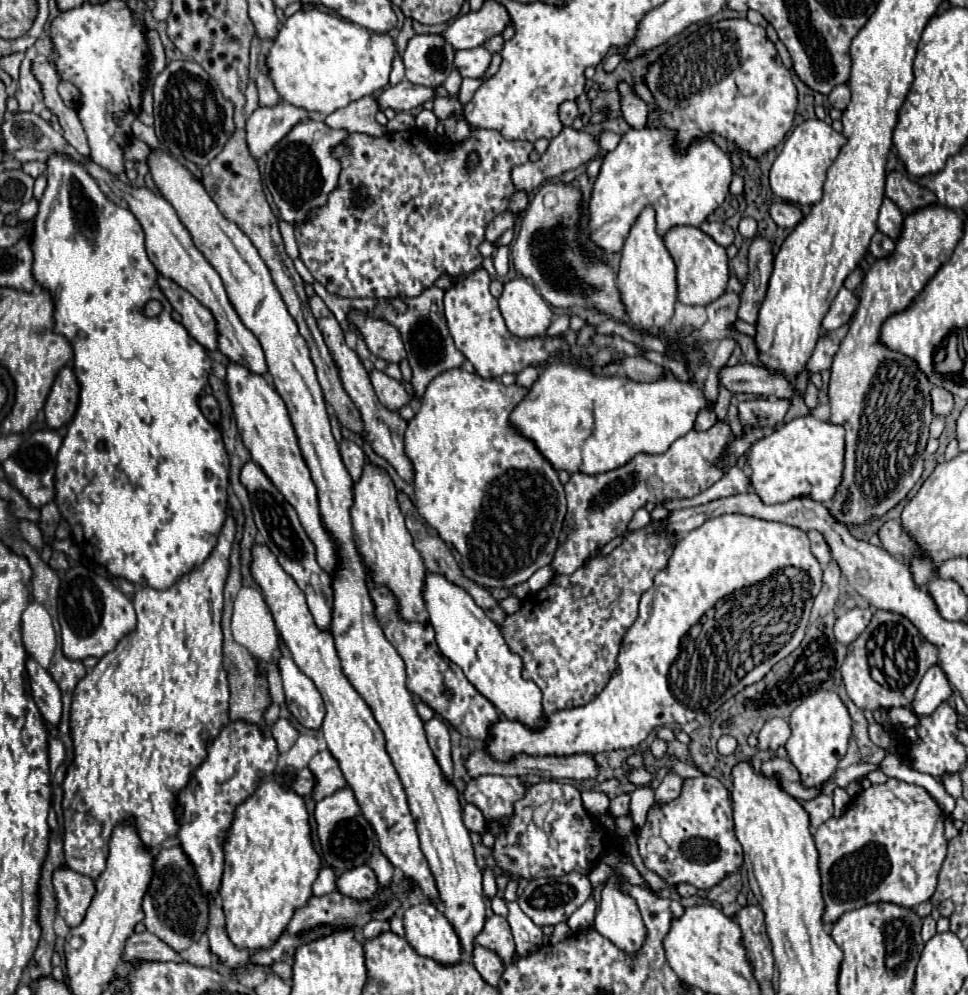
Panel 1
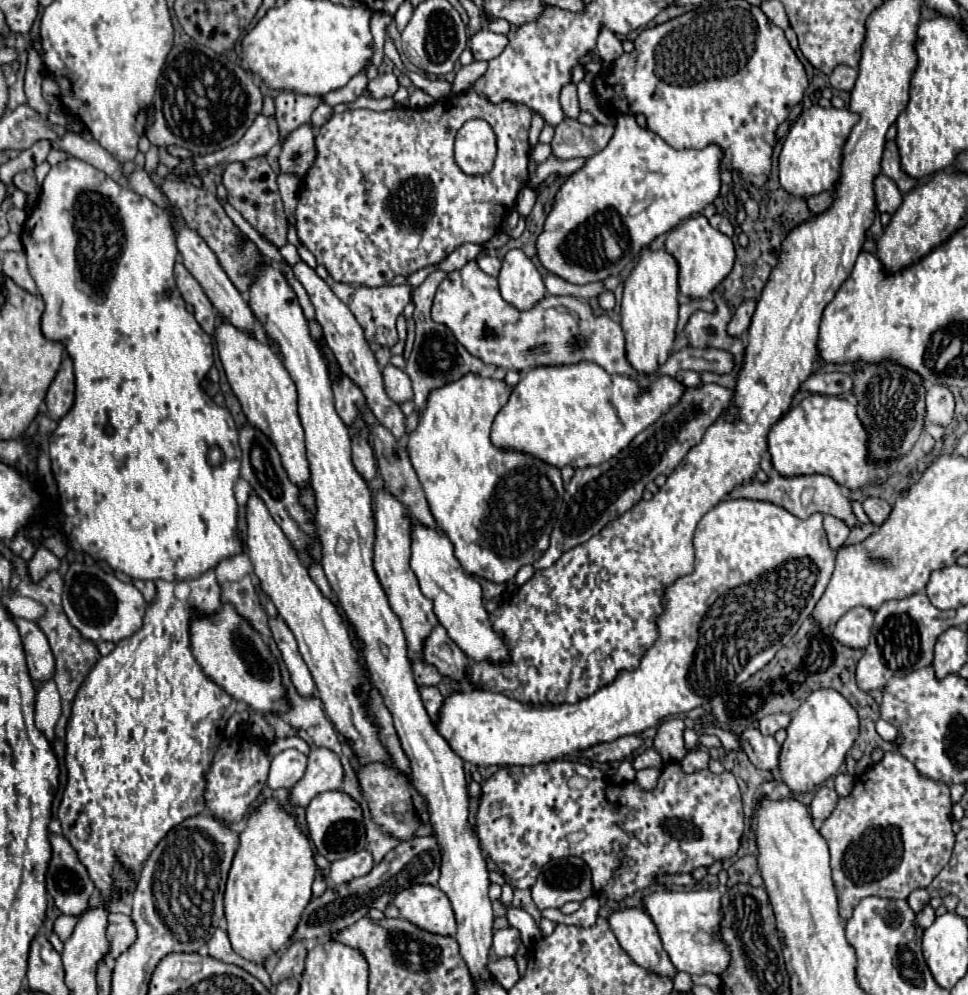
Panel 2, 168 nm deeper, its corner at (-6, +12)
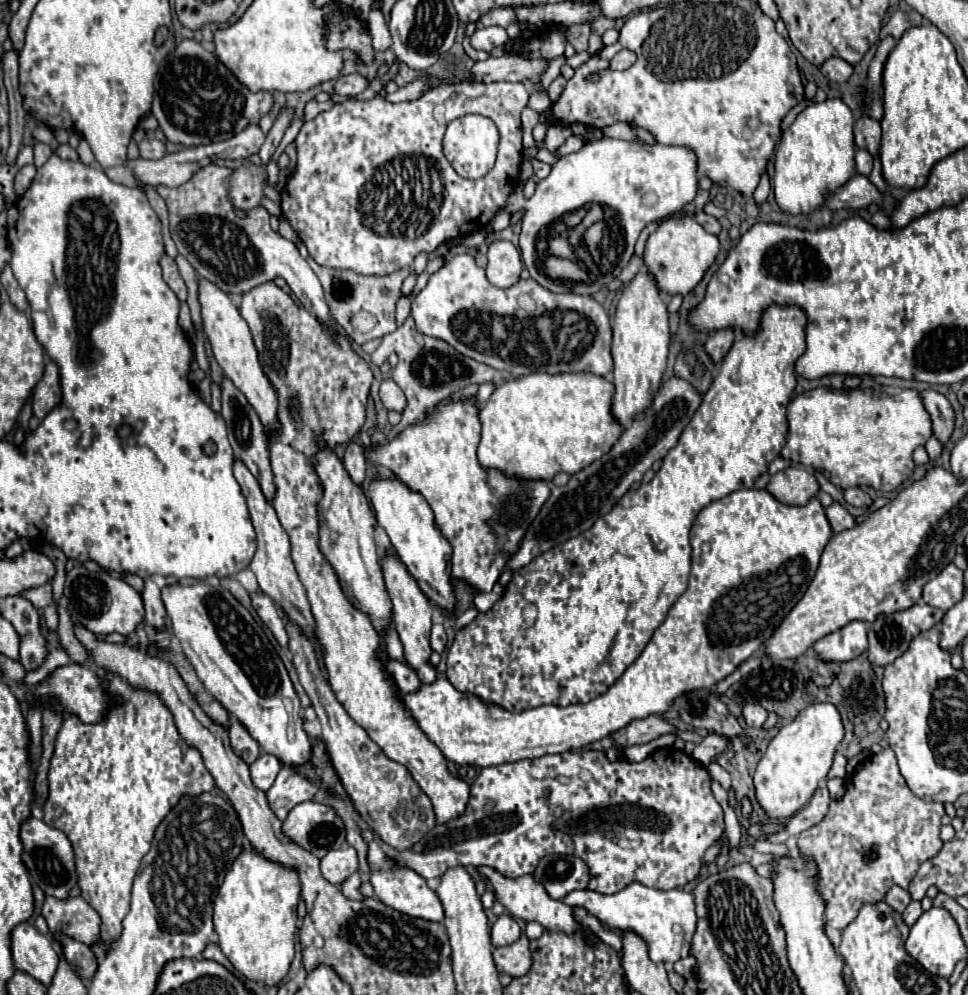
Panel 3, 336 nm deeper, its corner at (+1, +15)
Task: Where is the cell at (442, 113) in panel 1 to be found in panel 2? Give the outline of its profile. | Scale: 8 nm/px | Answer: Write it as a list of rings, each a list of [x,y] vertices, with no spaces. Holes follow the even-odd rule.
[[[473,62],[469,66],[463,66],[453,80],[453,94],[461,94],[461,92],[469,90],[473,86],[473,82],[485,74],[487,66],[489,66],[487,62]]]

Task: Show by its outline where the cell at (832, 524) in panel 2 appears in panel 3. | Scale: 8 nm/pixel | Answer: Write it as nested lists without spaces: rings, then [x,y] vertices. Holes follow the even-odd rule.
[[[834,503],[832,507],[826,509],[826,517],[830,521],[830,527],[834,533],[840,533],[844,529],[852,529],[856,523],[854,523],[854,517],[840,505],[840,503]]]

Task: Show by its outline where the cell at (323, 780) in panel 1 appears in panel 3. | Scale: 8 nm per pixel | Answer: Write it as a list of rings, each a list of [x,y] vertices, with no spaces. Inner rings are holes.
[[[284,767],[268,789],[268,805],[280,819],[284,819],[294,805],[314,799],[316,793],[318,785],[314,781],[298,773],[294,767]]]

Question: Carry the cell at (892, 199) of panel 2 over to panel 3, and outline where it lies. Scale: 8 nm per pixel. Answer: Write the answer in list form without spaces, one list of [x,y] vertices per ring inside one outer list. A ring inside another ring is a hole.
[[[858,149],[856,151],[856,173],[868,177],[870,171],[872,171],[872,157],[870,157],[870,153]]]

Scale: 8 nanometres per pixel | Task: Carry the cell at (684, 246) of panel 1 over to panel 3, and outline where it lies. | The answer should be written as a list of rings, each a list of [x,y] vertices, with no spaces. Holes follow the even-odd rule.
[[[670,217],[658,225],[658,229],[648,237],[644,263],[654,275],[658,289],[668,295],[688,295],[704,277],[704,273],[716,261],[720,251],[718,237],[708,233],[694,217]]]

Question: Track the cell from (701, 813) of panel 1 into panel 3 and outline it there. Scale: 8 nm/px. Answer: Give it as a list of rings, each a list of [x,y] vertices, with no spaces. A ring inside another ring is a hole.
[[[674,747],[656,749],[642,763],[630,763],[626,759],[612,763],[602,751],[566,751],[486,767],[472,783],[466,811],[460,817],[430,829],[410,849],[396,851],[394,861],[400,867],[416,871],[424,879],[440,877],[454,865],[486,865],[508,879],[518,879],[532,875],[534,867],[544,855],[570,853],[582,857],[582,861],[588,865],[590,891],[614,895],[634,881],[654,889],[684,887],[696,879],[704,851],[724,833],[724,811],[710,789],[710,781],[712,779],[706,767],[698,765],[690,759],[690,755]],[[582,769],[590,771],[592,775],[592,779],[586,783],[578,777]],[[556,775],[568,777],[568,783],[558,783]],[[486,801],[496,801],[496,807],[488,813],[482,811]]]

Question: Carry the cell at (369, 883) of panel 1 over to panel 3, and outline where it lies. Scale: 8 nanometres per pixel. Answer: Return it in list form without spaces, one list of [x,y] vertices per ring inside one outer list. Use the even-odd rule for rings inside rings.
[[[344,845],[338,851],[330,851],[322,863],[322,875],[326,877],[326,881],[340,885],[342,881],[346,881],[352,873],[358,871],[358,857],[356,857],[356,849],[350,845]]]

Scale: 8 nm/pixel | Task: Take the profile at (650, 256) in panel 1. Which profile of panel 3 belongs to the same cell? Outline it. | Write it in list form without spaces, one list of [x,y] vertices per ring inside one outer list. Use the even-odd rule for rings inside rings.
[[[640,271],[628,285],[624,285],[616,315],[612,319],[614,341],[614,401],[612,415],[622,423],[630,423],[640,411],[650,407],[652,395],[662,383],[662,373],[666,369],[668,345],[670,345],[670,327],[668,327],[668,309],[660,297],[660,289],[650,271]]]

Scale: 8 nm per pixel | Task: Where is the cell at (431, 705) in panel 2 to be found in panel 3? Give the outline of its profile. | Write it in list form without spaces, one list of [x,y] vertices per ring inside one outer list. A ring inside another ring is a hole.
[[[390,659],[388,669],[390,669],[392,677],[396,679],[396,685],[398,685],[398,689],[402,691],[402,695],[416,693],[416,691],[420,689],[420,685],[422,685],[422,683],[420,683],[420,679],[418,679],[416,671],[414,671],[414,669],[410,669],[408,665],[402,665],[402,663],[398,663],[398,661]]]

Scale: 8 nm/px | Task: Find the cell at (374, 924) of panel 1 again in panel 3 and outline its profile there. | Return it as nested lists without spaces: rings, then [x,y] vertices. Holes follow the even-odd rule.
[[[354,873],[341,884],[341,891],[348,899],[364,901],[364,895],[362,895],[362,891],[360,891],[360,885],[360,877],[358,877],[358,873]]]

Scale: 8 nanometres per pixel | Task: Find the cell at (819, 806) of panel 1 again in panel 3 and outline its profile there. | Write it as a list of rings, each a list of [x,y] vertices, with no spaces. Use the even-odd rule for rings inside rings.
[[[822,785],[822,787],[818,787],[816,793],[812,795],[810,803],[808,803],[804,809],[800,809],[800,811],[788,821],[784,833],[786,833],[788,837],[790,837],[790,835],[798,835],[798,833],[814,827],[816,823],[820,823],[820,821],[824,819],[826,811],[828,811],[828,803],[830,803],[830,795],[828,795],[826,785]]]

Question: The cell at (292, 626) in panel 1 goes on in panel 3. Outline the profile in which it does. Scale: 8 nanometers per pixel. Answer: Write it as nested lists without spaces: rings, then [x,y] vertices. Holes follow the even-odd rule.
[[[242,461],[234,463],[234,477],[242,489],[242,495],[246,497],[250,519],[252,519],[252,525],[256,531],[256,541],[258,541],[258,549],[248,567],[256,575],[260,589],[278,605],[278,609],[282,609],[286,613],[286,617],[302,631],[304,637],[308,637],[316,645],[316,651],[322,655],[322,647],[318,645],[318,637],[316,637],[316,621],[314,621],[314,615],[310,609],[310,601],[306,597],[306,589],[300,583],[298,573],[294,569],[294,563],[290,557],[290,541],[286,537],[286,531],[282,529],[282,525],[274,513],[274,507],[264,499],[258,481],[252,477],[252,473],[246,469],[246,465],[242,465]]]

